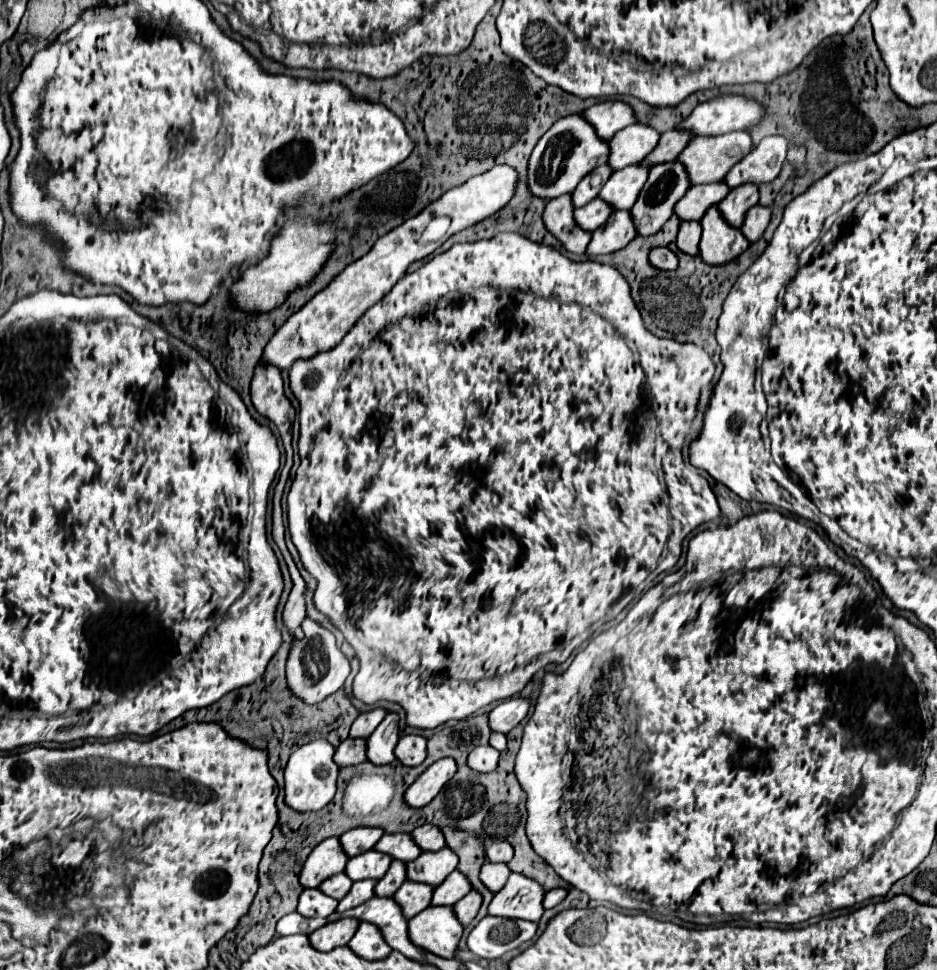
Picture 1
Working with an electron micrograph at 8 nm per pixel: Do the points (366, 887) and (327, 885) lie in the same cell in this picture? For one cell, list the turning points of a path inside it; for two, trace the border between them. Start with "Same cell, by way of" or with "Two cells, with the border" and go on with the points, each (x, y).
Two cells, with the border (338, 901), (342, 900), (342, 898), (346, 896), (346, 894), (350, 891), (350, 888), (352, 887), (353, 883)

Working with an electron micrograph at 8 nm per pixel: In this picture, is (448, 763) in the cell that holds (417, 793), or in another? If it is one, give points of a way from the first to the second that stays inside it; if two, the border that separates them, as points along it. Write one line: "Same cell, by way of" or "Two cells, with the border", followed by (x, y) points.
Same cell, by way of (434, 781)

